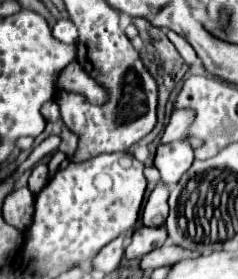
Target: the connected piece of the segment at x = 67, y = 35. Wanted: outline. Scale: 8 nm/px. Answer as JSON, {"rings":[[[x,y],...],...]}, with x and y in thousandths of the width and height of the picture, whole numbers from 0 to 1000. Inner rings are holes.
{"rings":[[[252,68],[252,75],[227,90],[218,125],[227,125],[235,140],[252,140],[252,147],[269,147],[269,154],[303,154],[303,161],[319,154],[319,133],[328,133],[319,90],[311,90],[294,68]]]}

